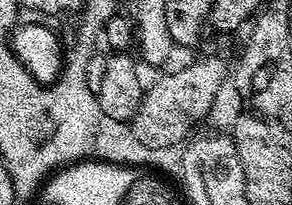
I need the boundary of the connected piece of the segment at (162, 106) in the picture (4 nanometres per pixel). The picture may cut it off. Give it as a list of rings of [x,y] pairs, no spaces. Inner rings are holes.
[[[209,55],[198,63],[179,68],[174,75],[155,80],[150,87],[148,84],[131,121],[132,137],[150,149],[184,144],[190,138],[189,130],[212,109],[224,83],[227,83],[224,61]]]

